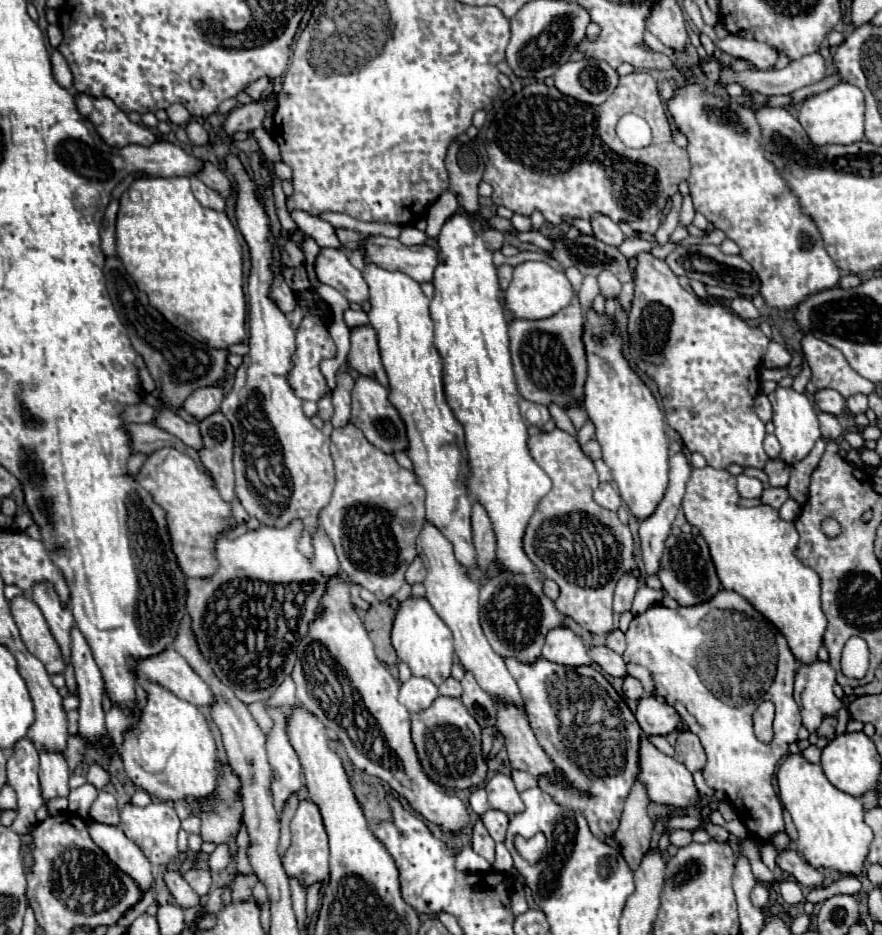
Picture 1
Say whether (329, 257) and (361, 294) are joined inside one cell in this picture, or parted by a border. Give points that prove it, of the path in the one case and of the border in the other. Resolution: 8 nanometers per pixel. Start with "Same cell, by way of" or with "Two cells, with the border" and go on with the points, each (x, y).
Same cell, by way of (355, 277)

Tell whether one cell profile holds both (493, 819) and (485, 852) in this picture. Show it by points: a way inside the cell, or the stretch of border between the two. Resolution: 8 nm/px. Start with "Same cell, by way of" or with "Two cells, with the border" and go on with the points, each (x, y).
Two cells, with the border (477, 818), (479, 818), (484, 823), (486, 830), (488, 830), (490, 836), (492, 836), (495, 843)

